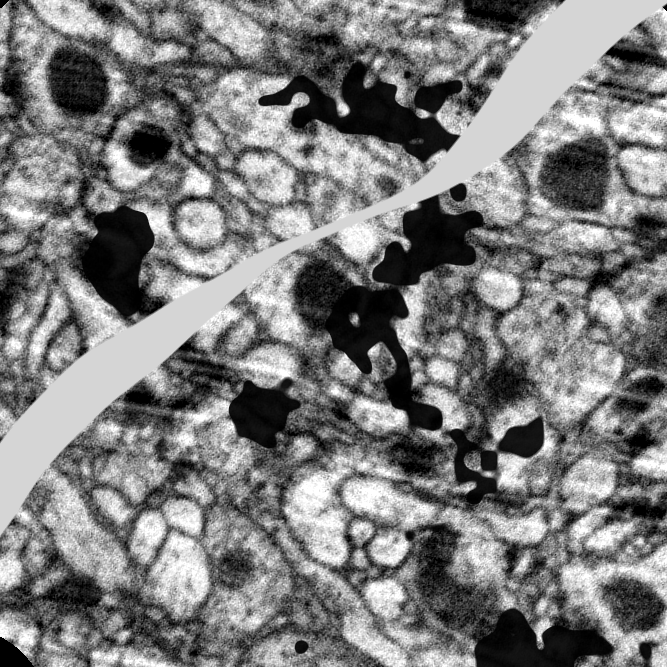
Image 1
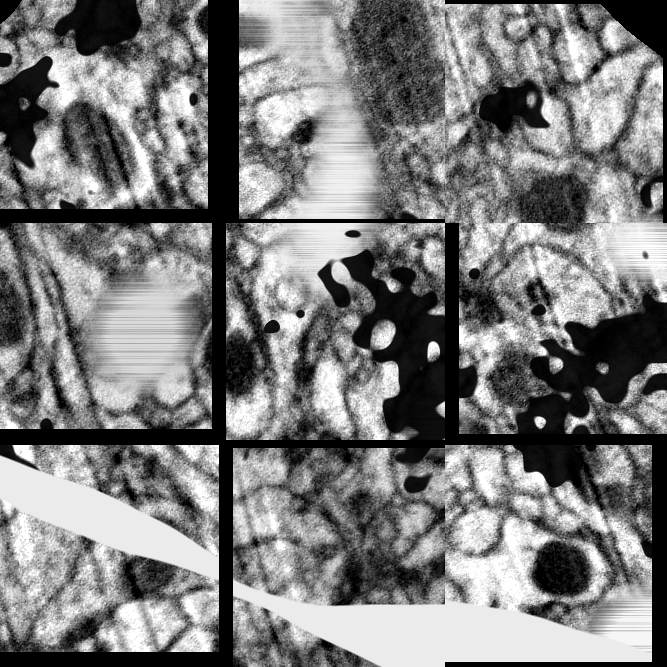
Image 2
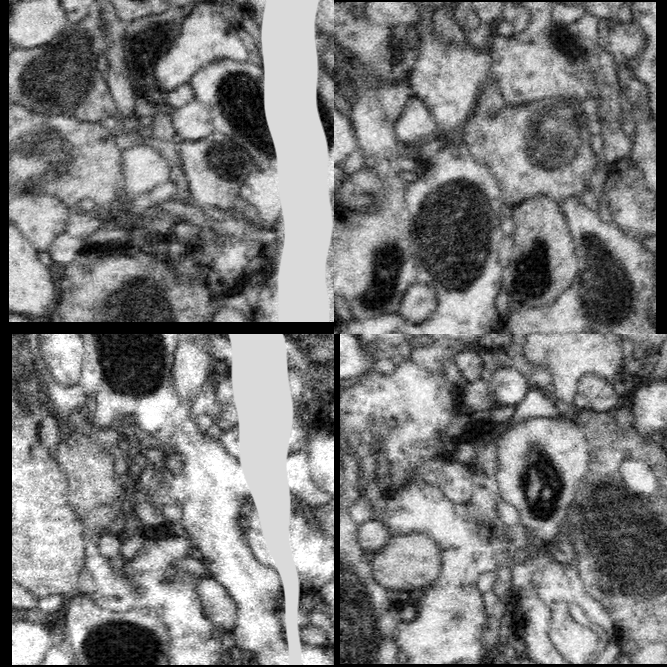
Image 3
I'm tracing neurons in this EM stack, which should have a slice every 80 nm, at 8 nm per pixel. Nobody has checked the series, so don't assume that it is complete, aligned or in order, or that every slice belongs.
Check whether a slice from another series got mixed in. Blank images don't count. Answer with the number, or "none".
none

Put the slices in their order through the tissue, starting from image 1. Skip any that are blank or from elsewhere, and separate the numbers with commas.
1, 2, 3

